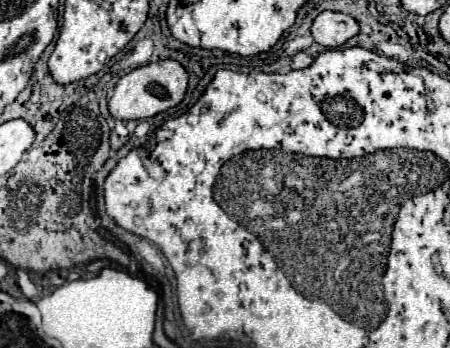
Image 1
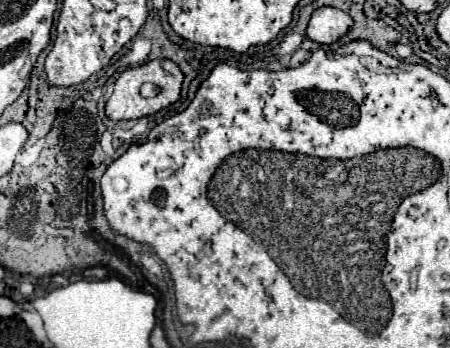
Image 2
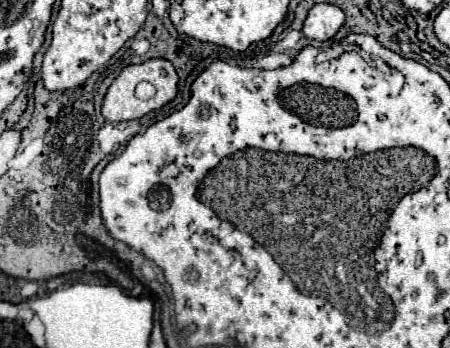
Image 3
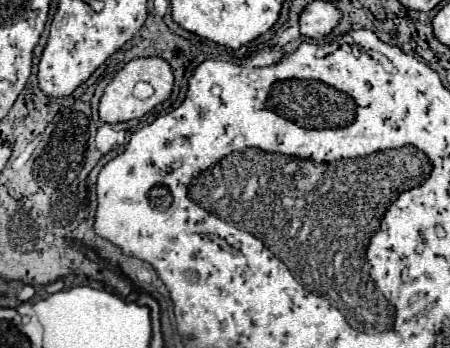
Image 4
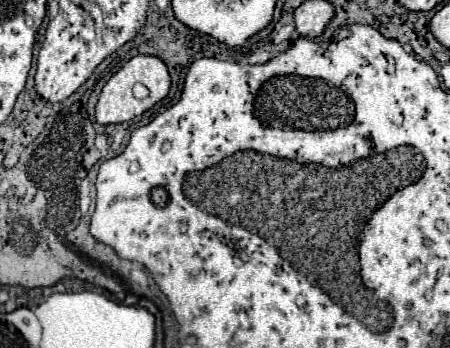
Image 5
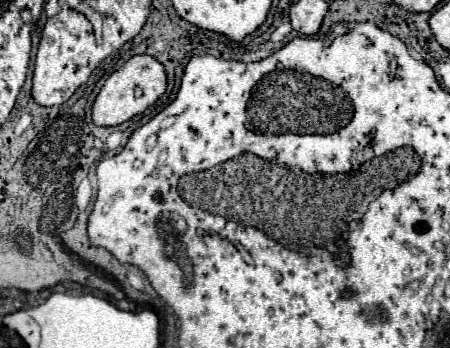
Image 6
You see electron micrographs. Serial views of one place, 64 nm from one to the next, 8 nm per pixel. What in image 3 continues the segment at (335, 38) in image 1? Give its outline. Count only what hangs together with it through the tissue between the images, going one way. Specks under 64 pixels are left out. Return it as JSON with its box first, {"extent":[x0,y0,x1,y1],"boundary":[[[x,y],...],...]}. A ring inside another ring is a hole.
{"extent":[302,4,344,42],"boundary":[[[314,4],[304,20],[302,34],[306,38],[324,42],[330,40],[344,24],[344,12],[334,4]]]}

